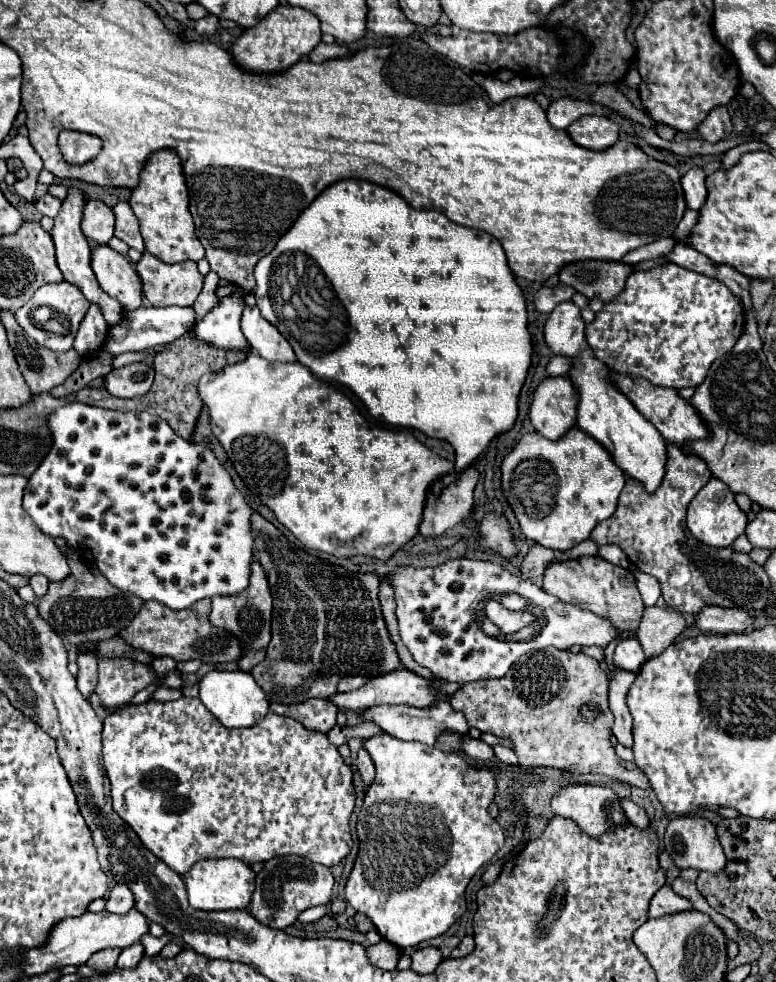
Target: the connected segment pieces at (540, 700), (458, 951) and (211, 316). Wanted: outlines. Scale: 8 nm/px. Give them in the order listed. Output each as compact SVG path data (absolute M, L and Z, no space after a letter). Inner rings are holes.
M555 648L529 652L521 656L503 678L471 682L453 694L449 704L465 714L469 726L509 740L521 768L553 768L571 774L605 774L613 780L651 790L647 778L635 768L635 764L621 760L611 746L613 716L607 708L607 676L601 672L599 662L583 652L573 654L569 650Z
M465 936L465 938L461 940L461 944L451 952L451 956L453 956L453 958L463 958L463 956L471 954L473 948L475 948L475 944L473 944L473 936Z
M235 288L233 294L219 298L217 306L213 306L203 320L195 322L195 338L207 346L215 346L225 352L241 352L245 356L253 354L247 338L241 332L245 296L247 292L243 288Z

